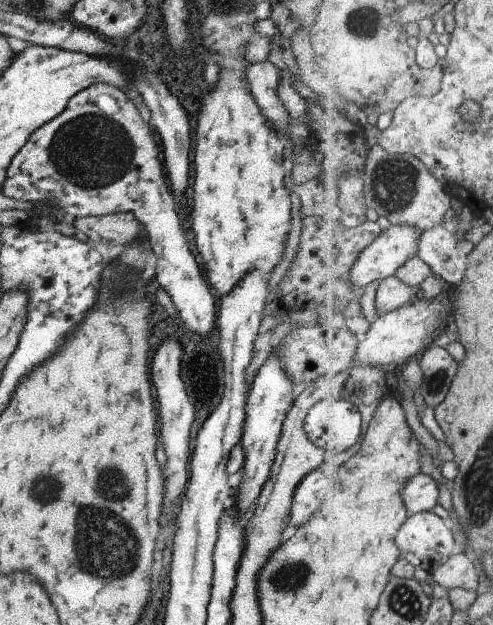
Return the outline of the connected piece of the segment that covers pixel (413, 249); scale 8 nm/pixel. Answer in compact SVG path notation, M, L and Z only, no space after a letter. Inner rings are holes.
M407 224L392 225L361 254L356 265L350 271L351 281L357 288L360 287L361 290L365 291L372 283L379 283L396 275L413 256L418 256L421 234L422 231L415 226Z

